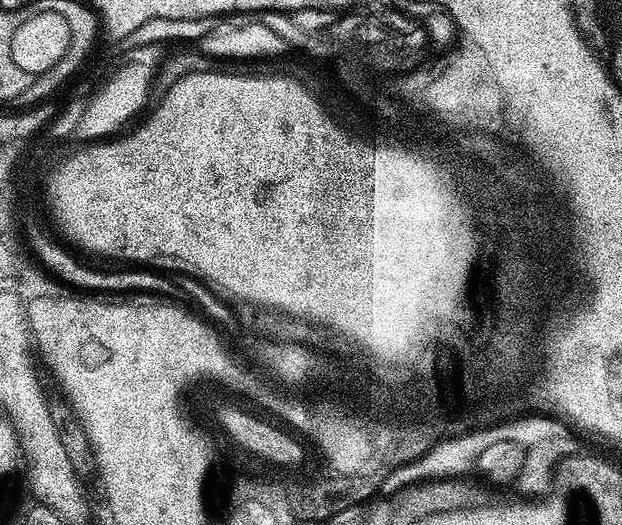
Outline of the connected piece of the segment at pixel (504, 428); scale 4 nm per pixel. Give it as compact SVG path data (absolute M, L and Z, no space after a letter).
M526 414L514 419L516 420L504 424L447 436L435 443L423 456L444 458L444 473L448 477L459 477L472 472L477 458L482 456L483 451L497 444L514 442L519 446L532 448L536 453L536 459L541 459L540 453L544 452L544 462L552 472L563 459L579 453L577 433L559 419L539 414Z

